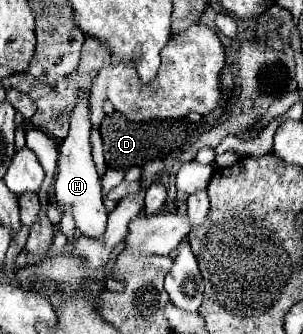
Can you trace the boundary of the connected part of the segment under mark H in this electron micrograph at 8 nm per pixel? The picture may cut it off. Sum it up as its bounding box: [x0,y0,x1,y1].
[55,93,107,237]

